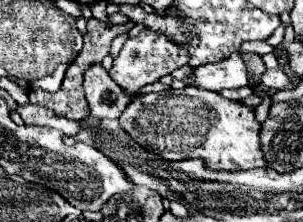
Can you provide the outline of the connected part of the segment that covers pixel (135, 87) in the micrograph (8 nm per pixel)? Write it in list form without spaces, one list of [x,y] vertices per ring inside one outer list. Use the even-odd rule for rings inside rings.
[[[142,29],[138,35],[130,37],[124,43],[120,55],[114,59],[110,77],[124,89],[126,95],[130,95],[130,99],[134,99],[134,95],[138,95],[144,85],[150,85],[150,83],[158,81],[160,77],[172,73],[174,69],[184,67],[188,61],[190,61],[190,53],[186,51],[186,47],[170,41],[162,33],[156,33],[152,29]]]

